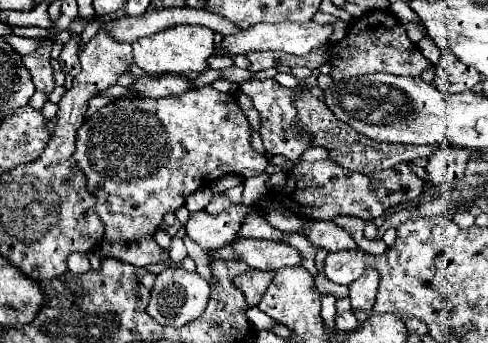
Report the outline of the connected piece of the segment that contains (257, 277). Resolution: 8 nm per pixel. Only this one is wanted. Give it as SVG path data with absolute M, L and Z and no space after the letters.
M251 271L251 273L247 273L247 275L239 275L239 277L235 279L235 283L237 283L239 289L243 289L243 293L245 293L245 297L247 297L247 303L249 303L251 307L255 307L255 305L259 303L261 295L265 293L265 289L267 289L271 277L273 277L273 273Z

